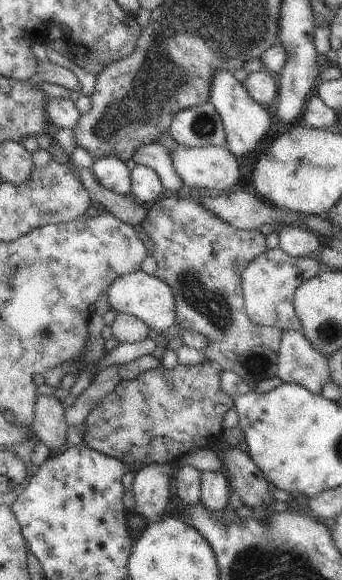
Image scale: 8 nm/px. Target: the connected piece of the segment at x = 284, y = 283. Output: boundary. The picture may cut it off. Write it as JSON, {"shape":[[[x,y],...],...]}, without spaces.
{"shape":[[[280,246],[266,250],[253,259],[241,275],[243,302],[248,317],[255,324],[280,328],[283,332],[301,329],[293,299],[296,290],[305,281],[323,270],[317,255],[296,257],[288,255]]]}

